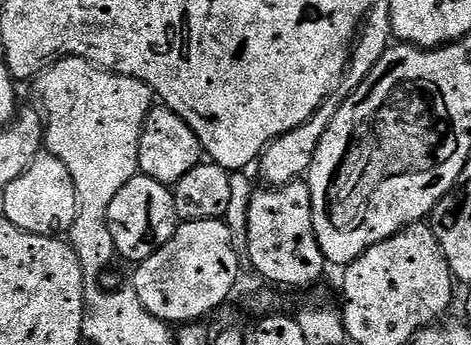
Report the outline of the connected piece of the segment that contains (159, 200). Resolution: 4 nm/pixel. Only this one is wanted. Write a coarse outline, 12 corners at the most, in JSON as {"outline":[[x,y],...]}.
{"outline":[[137,175],[109,203],[116,254],[149,259],[181,222],[175,195]]}

